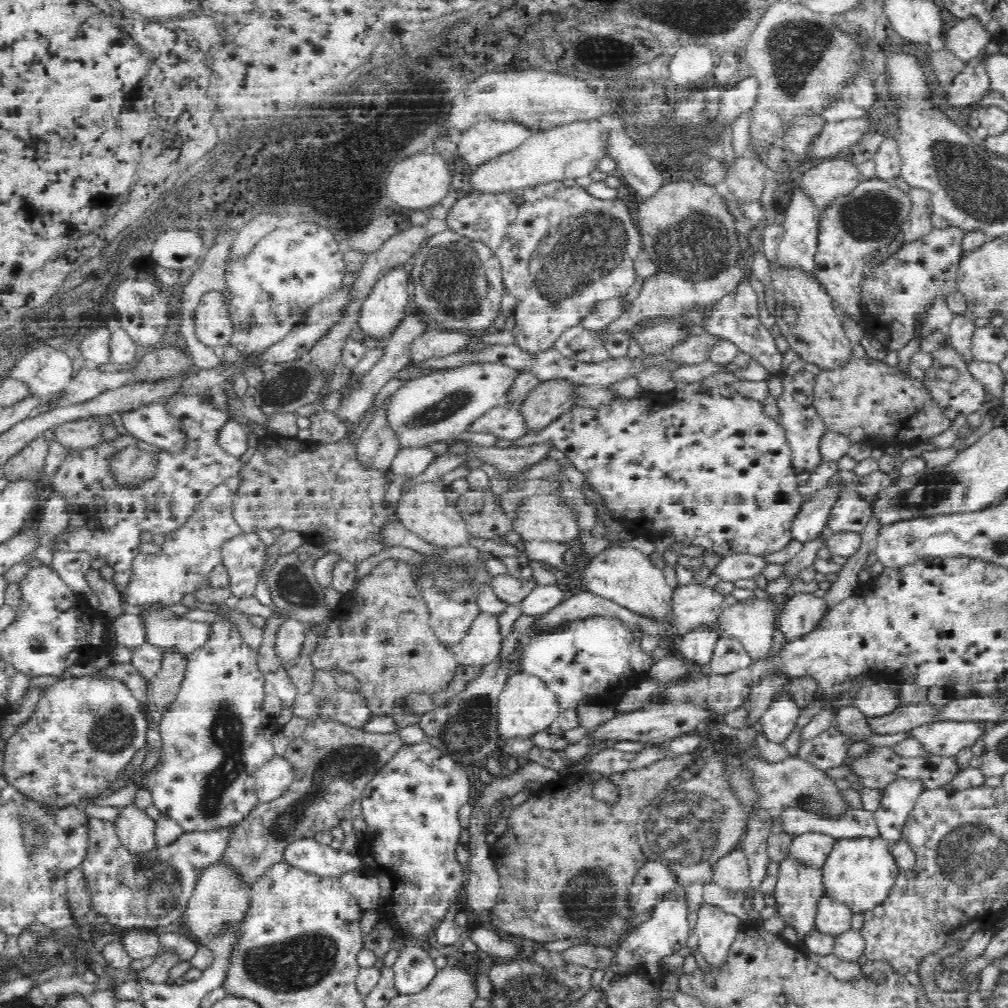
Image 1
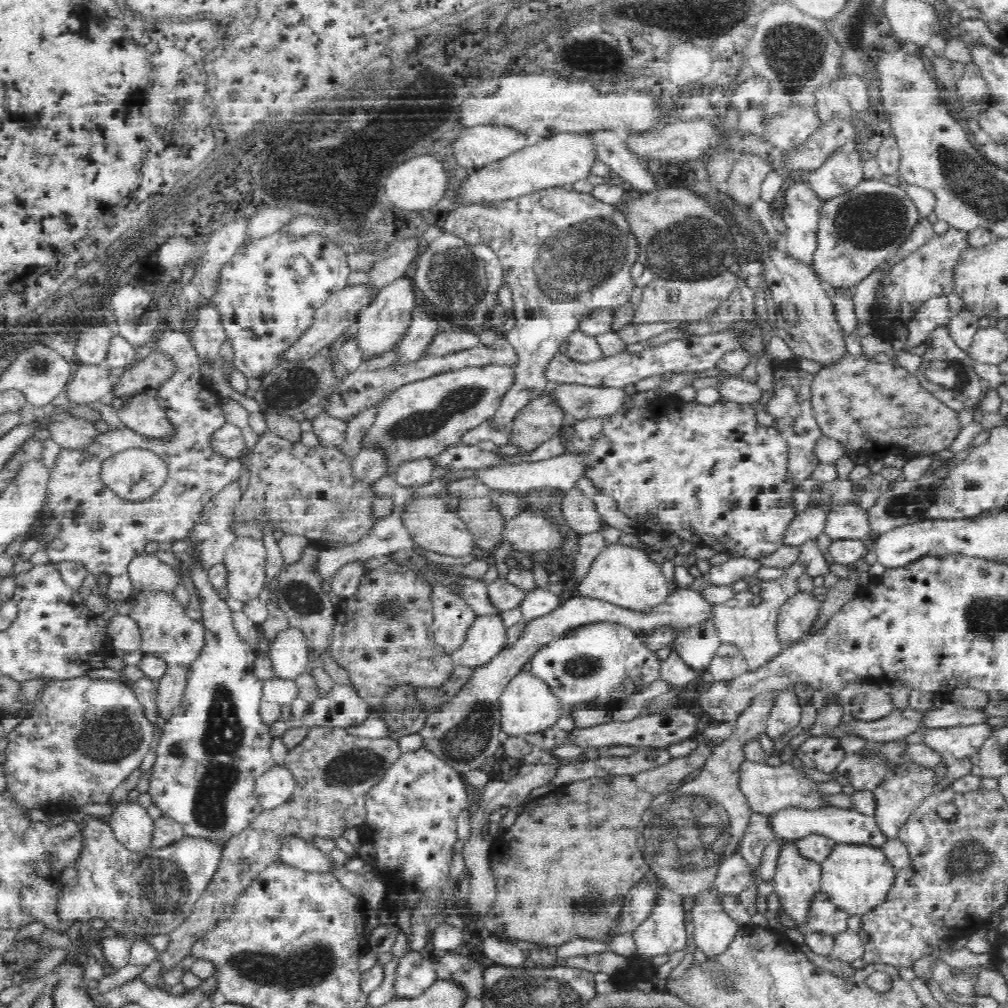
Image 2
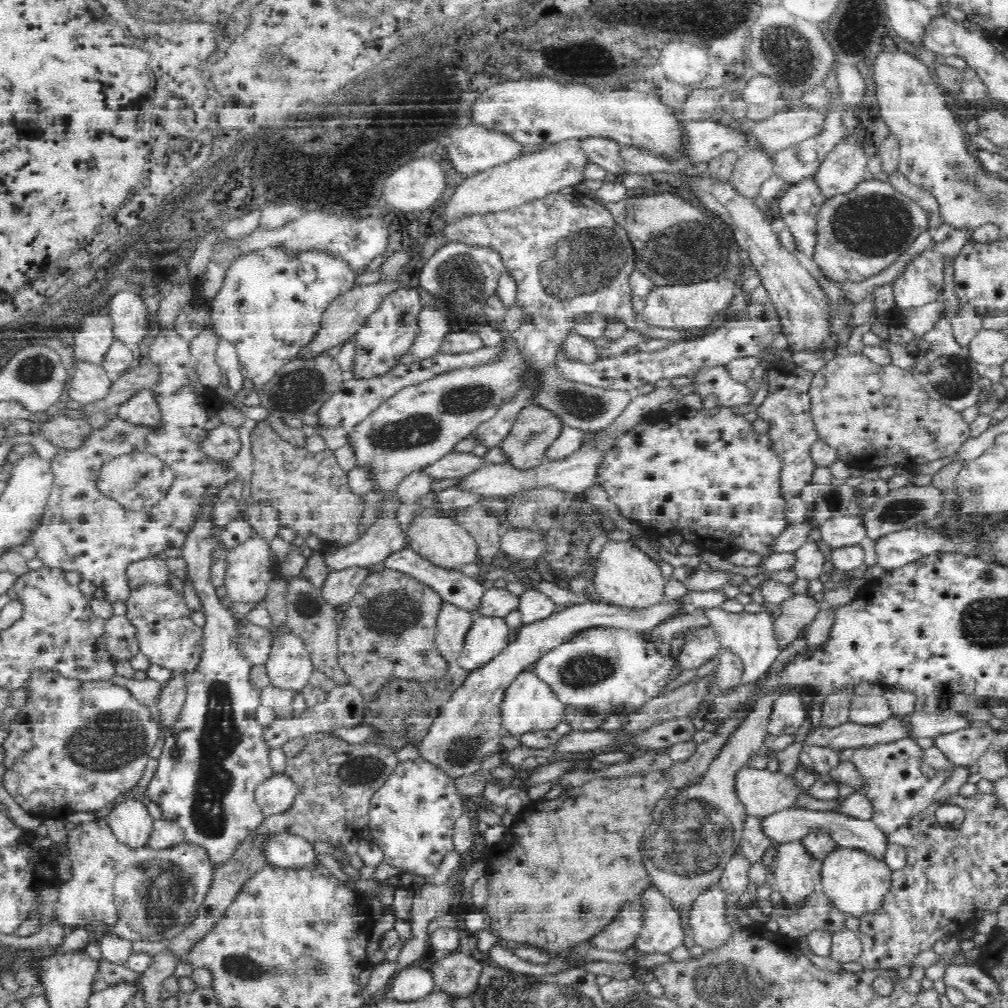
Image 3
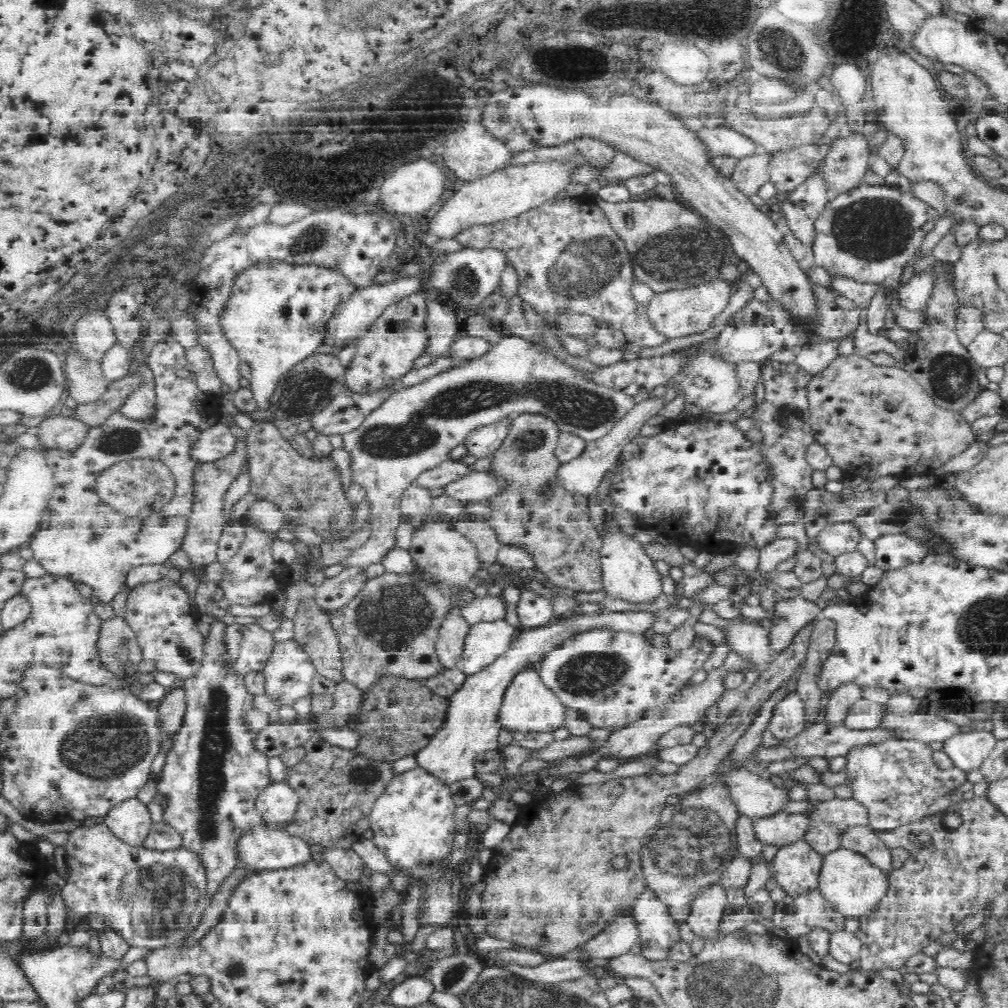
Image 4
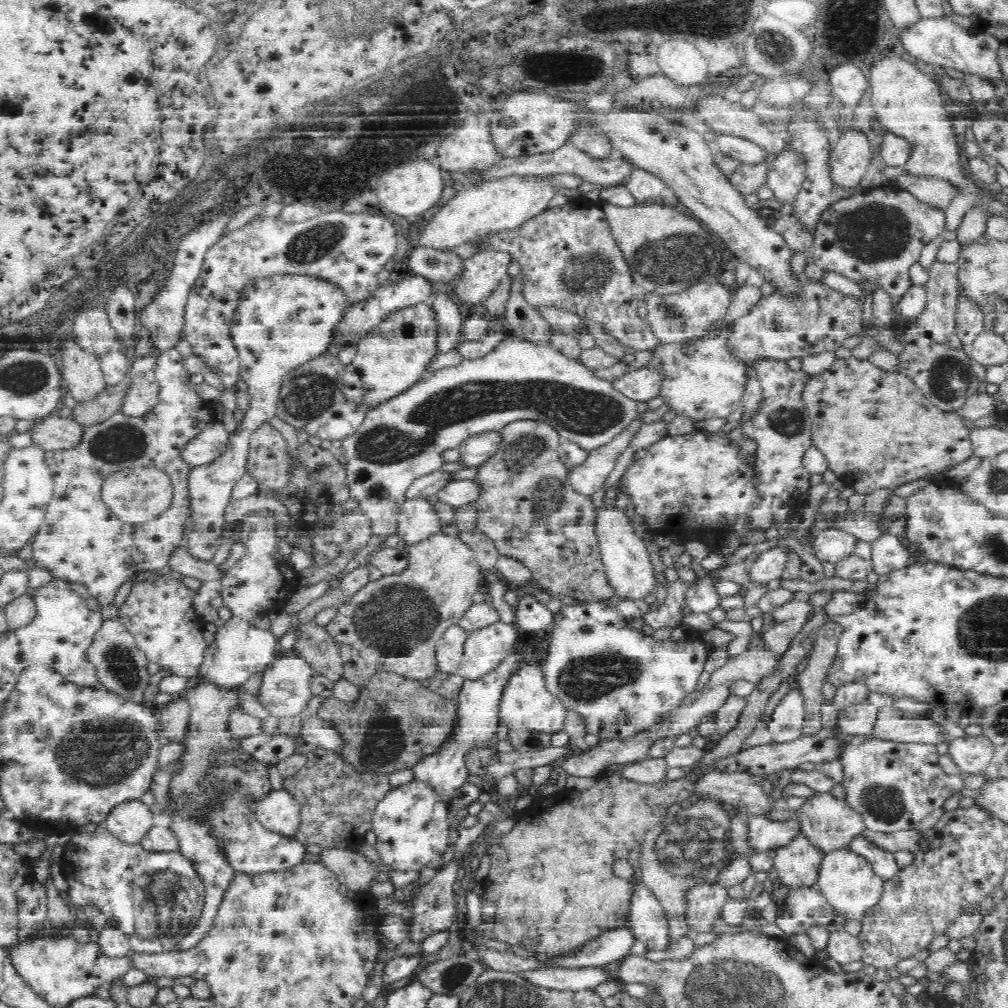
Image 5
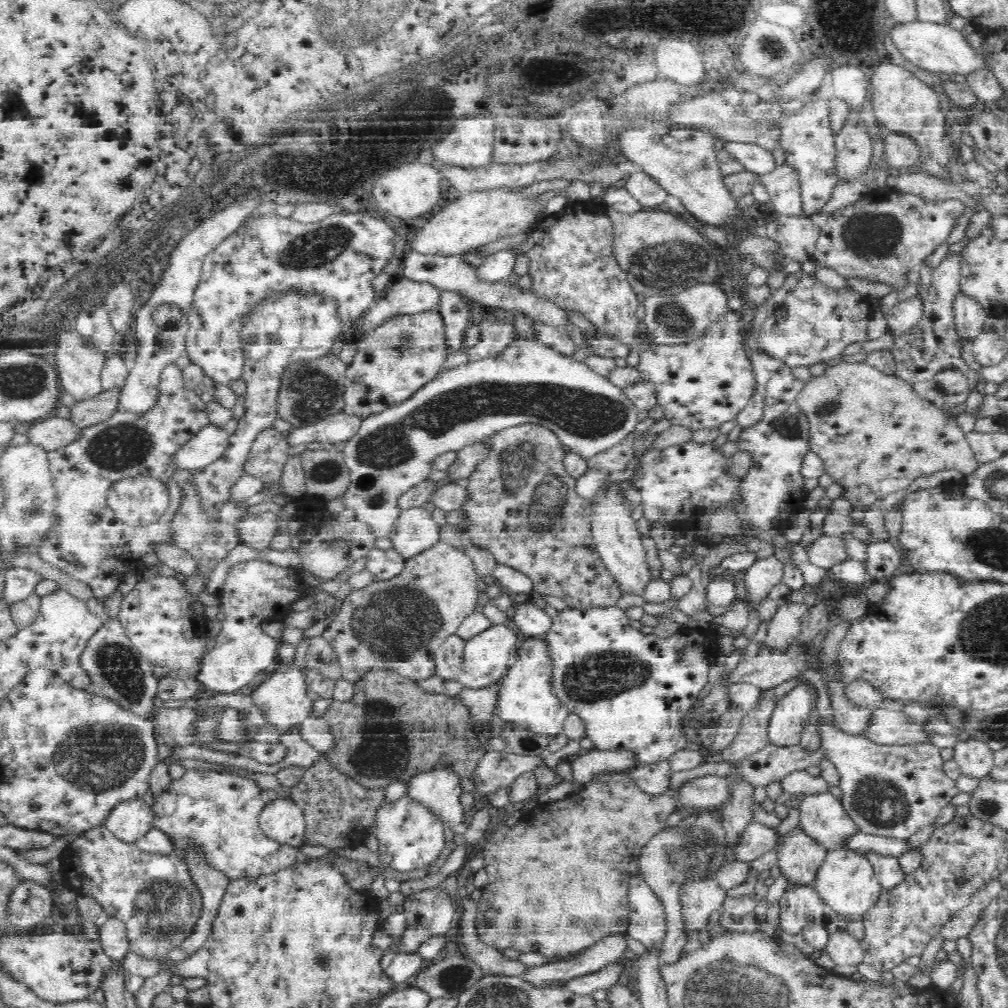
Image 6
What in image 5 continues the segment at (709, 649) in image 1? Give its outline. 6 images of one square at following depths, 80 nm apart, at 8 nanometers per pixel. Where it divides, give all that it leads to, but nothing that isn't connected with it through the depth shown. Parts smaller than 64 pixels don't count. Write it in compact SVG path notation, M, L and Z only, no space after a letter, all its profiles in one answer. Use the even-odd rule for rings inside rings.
M598 602L598 604L587 604L574 606L563 606L561 610L555 614L553 625L550 630L545 633L545 661L544 670L546 674L547 689L551 691L556 698L560 699L566 705L566 708L570 712L576 713L584 722L587 728L587 734L592 734L598 737L599 744L607 744L608 741L628 741L630 738L640 737L649 738L648 750L645 751L645 758L666 758L676 747L679 746L679 738L675 735L664 736L661 738L655 738L656 730L660 730L660 726L666 726L668 722L672 720L672 714L676 712L683 705L683 702L691 697L692 693L698 692L698 682L704 674L704 665L708 660L708 654L710 650L706 650L708 646L700 640L682 640L682 642L676 642L672 638L668 640L660 641L654 640L652 636L646 636L640 629L634 629L631 624L624 618L621 612L618 612L617 604L612 602Z

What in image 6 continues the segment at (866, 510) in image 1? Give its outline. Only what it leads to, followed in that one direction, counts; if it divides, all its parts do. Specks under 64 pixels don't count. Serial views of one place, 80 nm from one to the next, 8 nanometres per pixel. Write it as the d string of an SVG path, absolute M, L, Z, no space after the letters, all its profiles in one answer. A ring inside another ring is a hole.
M820 535L819 538L809 544L806 547L806 555L808 555L810 564L827 573L831 566L847 559L846 551L844 551L840 539L826 535Z

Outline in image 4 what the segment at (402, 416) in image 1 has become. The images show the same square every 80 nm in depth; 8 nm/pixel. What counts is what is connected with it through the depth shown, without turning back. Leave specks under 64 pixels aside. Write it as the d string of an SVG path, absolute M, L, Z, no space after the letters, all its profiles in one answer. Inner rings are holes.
M505 334L486 354L448 367L418 384L395 390L380 407L365 416L364 422L356 430L343 434L342 448L351 456L350 484L354 483L354 487L364 491L364 501L370 509L369 522L373 535L342 563L364 568L378 564L384 554L395 547L394 533L400 524L398 501L406 489L425 470L435 469L448 460L448 452L452 447L462 445L462 441L478 428L508 423L520 415L540 415L558 426L560 433L578 437L588 444L610 434L636 406L635 398L596 382L588 372L556 356L544 344Z

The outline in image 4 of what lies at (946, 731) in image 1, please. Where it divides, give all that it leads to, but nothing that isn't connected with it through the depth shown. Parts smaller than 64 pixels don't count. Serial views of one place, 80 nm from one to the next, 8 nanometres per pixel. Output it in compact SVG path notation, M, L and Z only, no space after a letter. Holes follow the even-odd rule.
M991 732L958 733L943 744L943 750L965 773L979 769L996 746Z

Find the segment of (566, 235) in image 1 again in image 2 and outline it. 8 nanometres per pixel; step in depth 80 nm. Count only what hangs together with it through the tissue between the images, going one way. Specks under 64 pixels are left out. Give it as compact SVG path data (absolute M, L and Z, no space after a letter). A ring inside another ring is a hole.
M552 188L550 190L542 190L538 194L530 194L527 197L520 197L513 201L501 202L500 205L494 206L484 206L484 205L460 205L454 211L452 211L446 222L442 226L442 230L447 235L458 237L463 241L466 241L470 245L486 245L498 256L498 259L502 262L503 267L503 282L507 282L512 289L513 297L515 300L514 308L516 322L511 331L508 331L504 336L508 339L508 342L514 347L517 352L517 358L519 358L519 363L516 365L515 381L512 388L507 392L506 396L502 398L499 403L498 410L496 414L489 418L486 425L494 431L501 433L506 429L510 428L514 418L518 416L520 410L524 406L528 406L534 400L538 399L544 392L544 388L547 386L547 370L551 365L552 359L560 353L560 347L564 342L564 339L571 333L577 330L578 323L584 319L588 314L592 314L597 309L608 309L610 313L616 312L614 308L620 308L624 306L626 302L630 302L630 294L634 290L635 285L632 283L630 277L630 270L634 264L639 260L639 247L636 239L632 237L630 229L628 228L628 223L626 219L614 209L614 205L609 205L601 200L598 200L592 195L587 195L583 193L578 193L576 191L566 191L564 188Z

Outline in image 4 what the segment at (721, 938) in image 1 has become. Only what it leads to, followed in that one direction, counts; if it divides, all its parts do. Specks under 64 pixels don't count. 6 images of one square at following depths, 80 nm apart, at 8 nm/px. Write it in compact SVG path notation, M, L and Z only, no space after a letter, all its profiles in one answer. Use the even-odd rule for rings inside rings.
M719 883L704 886L696 893L687 918L688 928L705 940L720 935L718 926L727 904L726 891Z

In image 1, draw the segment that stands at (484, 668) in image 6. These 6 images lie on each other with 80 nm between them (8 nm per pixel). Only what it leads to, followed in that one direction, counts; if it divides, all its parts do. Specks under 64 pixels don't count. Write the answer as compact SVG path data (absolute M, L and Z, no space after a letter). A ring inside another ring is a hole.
M480 613L464 640L450 650L458 665L482 668L498 658L503 639L497 616Z

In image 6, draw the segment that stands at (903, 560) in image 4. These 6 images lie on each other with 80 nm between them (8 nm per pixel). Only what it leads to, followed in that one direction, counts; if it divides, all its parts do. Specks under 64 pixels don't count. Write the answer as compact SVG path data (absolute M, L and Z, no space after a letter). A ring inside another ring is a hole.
M890 541L883 543L868 543L866 548L866 558L864 566L866 567L867 582L878 582L885 580L900 570L902 557L897 546Z

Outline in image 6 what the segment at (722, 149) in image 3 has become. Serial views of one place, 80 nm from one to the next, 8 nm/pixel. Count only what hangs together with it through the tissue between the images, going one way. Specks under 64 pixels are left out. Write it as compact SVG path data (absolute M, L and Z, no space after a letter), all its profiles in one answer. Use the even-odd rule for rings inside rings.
M732 142L724 145L724 151L734 158L737 158L745 167L747 172L757 177L774 174L780 166L771 152L758 146L750 144L733 144Z

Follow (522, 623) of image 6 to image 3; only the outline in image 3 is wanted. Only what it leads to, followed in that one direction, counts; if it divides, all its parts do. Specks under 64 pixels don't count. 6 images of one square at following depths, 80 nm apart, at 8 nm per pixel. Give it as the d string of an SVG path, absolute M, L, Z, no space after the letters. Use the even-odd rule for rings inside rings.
M535 588L528 589L520 596L517 610L522 615L523 625L544 622L559 611L550 598Z

